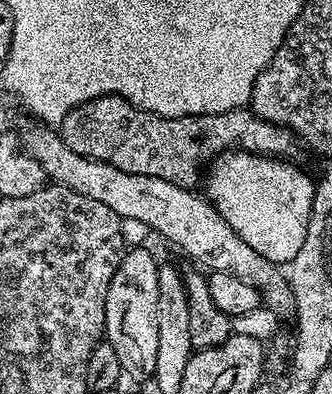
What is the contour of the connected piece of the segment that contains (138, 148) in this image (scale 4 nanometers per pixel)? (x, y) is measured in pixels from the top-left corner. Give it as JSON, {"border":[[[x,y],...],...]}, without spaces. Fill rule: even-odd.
{"border":[[[101,95],[92,101],[84,101],[76,105],[62,118],[60,134],[64,145],[72,149],[72,153],[80,153],[80,157],[95,159],[101,163],[112,165],[129,175],[144,177],[160,177],[164,181],[189,184],[209,164],[215,155],[223,151],[253,151],[256,155],[271,157],[290,157],[296,148],[295,140],[284,127],[277,127],[264,122],[249,109],[239,109],[215,115],[189,115],[188,117],[160,117],[151,111],[142,111],[133,107],[127,99],[118,95]]]}

